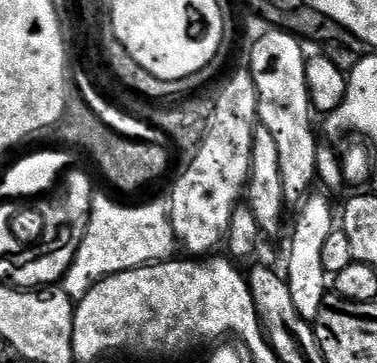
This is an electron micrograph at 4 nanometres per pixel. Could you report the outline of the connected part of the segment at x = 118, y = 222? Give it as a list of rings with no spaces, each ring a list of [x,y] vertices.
[[[102,194],[95,195],[90,205],[90,221],[78,247],[72,266],[66,271],[64,287],[74,301],[80,301],[106,276],[120,271],[157,264],[175,255],[176,241],[167,205],[138,204],[129,208]]]

